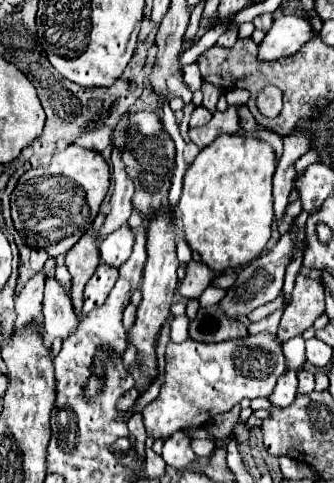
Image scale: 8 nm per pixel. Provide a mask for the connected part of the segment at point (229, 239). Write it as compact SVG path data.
M219 135L211 145L207 145L195 161L189 165L183 179L183 193L177 203L177 215L183 223L185 239L191 251L201 255L201 261L215 273L227 269L237 269L261 255L269 237L273 223L273 197L271 197L271 177L275 171L273 149L247 135Z

